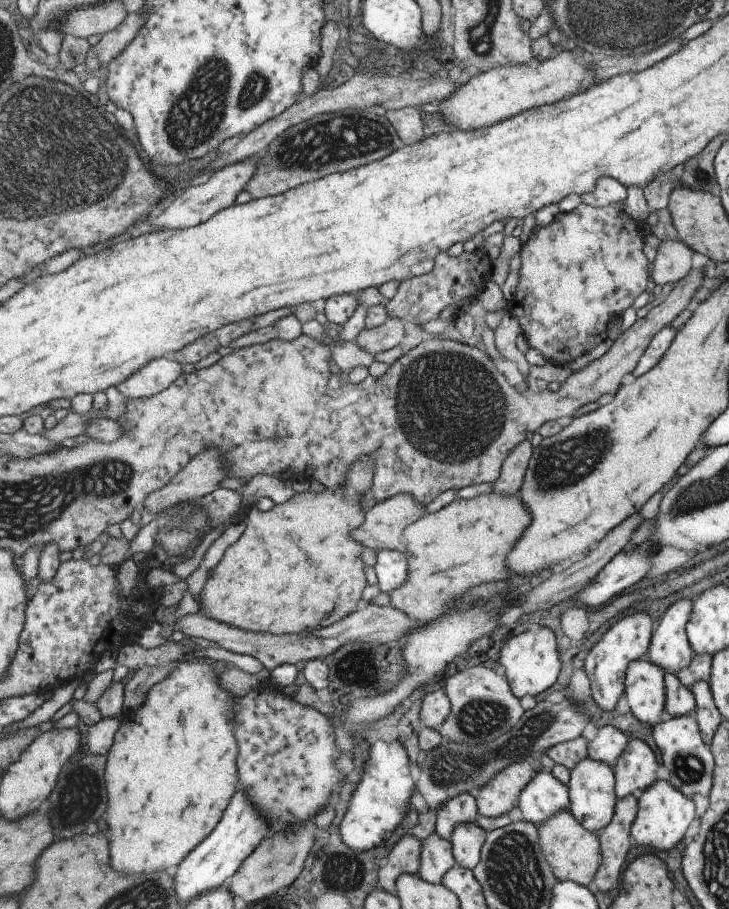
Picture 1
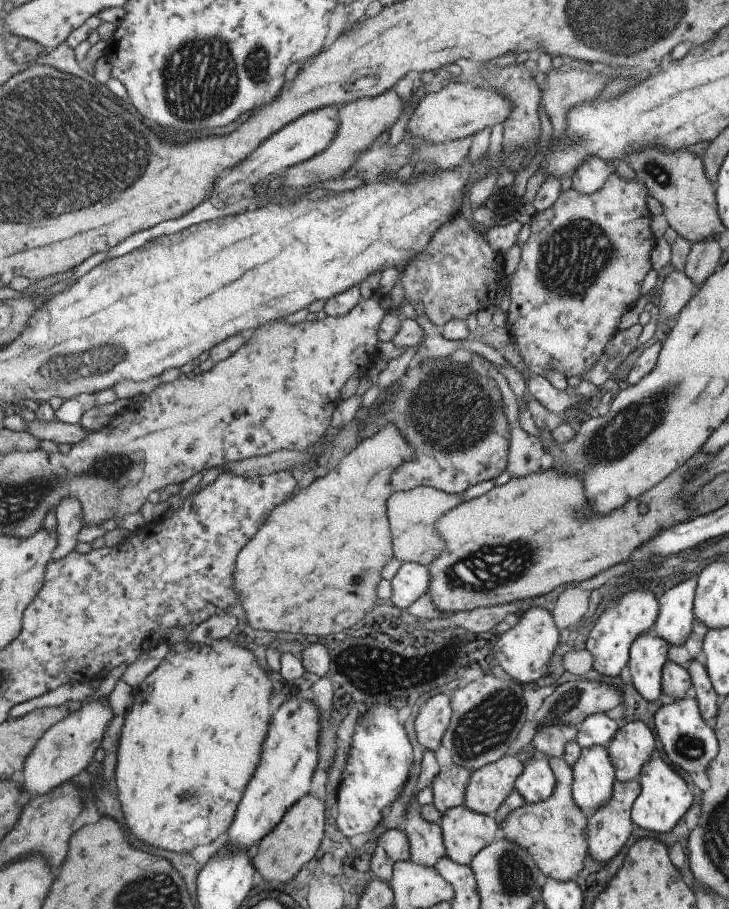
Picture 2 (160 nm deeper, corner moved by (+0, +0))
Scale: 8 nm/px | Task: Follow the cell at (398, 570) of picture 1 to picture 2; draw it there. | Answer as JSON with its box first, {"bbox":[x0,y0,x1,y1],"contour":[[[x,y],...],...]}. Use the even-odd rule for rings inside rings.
{"bbox":[389,561,430,609],"contour":[[[413,561],[402,563],[397,574],[389,581],[392,588],[389,600],[400,609],[411,606],[421,594],[427,594],[430,581],[427,566]]]}

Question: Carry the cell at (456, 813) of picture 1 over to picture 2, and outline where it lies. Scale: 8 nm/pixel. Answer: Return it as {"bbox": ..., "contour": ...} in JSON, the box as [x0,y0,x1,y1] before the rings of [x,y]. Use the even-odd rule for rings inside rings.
{"bbox":[431,765,469,816],"contour":[[[457,765],[438,770],[431,784],[433,806],[443,816],[446,810],[463,805],[469,773]]]}

